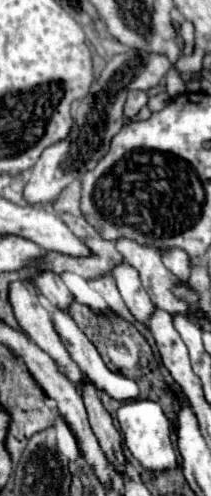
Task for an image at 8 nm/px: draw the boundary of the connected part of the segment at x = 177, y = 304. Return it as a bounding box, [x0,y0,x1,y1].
[115,238,187,314]

